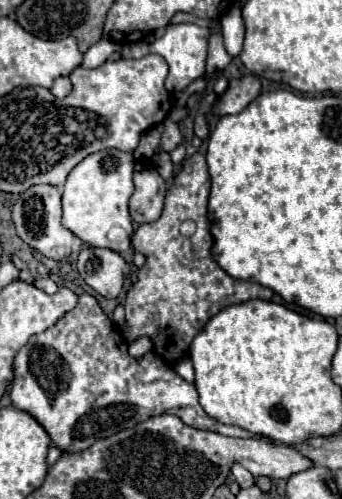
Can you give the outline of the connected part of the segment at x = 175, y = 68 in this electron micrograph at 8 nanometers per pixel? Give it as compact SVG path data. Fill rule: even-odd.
M179 23L179 25L169 25L165 35L153 43L143 41L143 48L136 50L133 58L141 58L147 54L155 53L161 55L167 65L169 65L169 75L165 79L165 89L169 93L177 93L189 87L189 83L193 83L195 79L205 75L205 59L207 59L207 41L209 41L209 29L207 27L199 27L195 23Z

